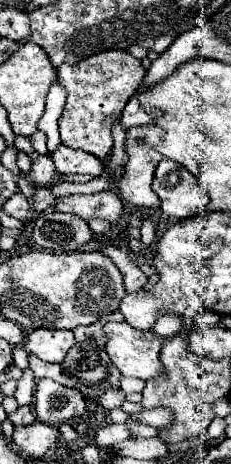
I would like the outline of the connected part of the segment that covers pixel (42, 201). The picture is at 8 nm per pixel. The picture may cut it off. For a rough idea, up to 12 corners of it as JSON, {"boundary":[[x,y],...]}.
{"boundary":[[37,187],[31,201],[41,213],[47,205],[55,205],[55,197],[45,187]]}

